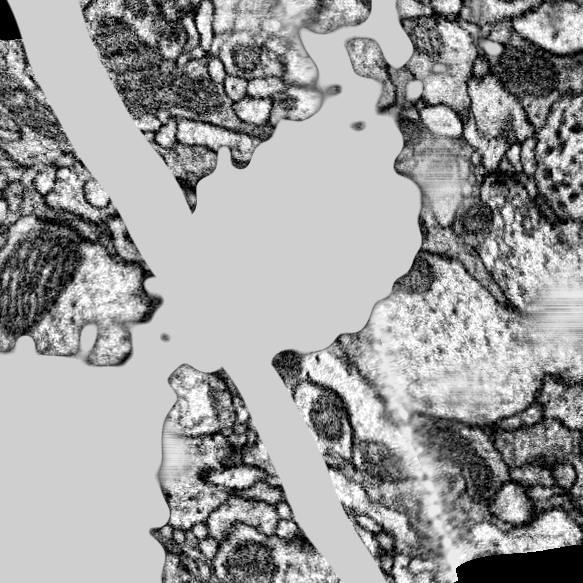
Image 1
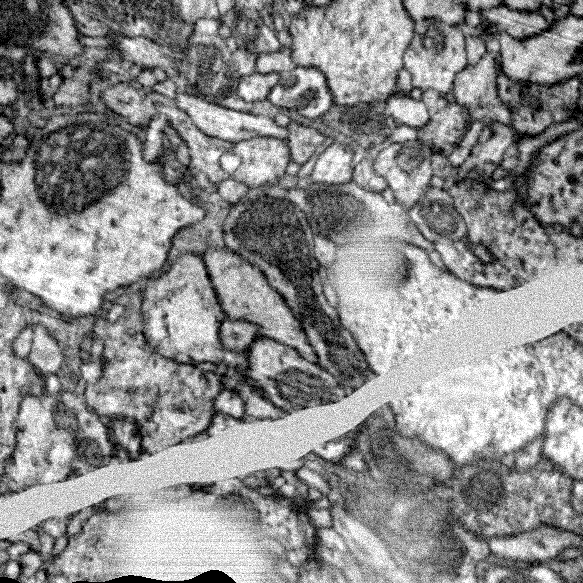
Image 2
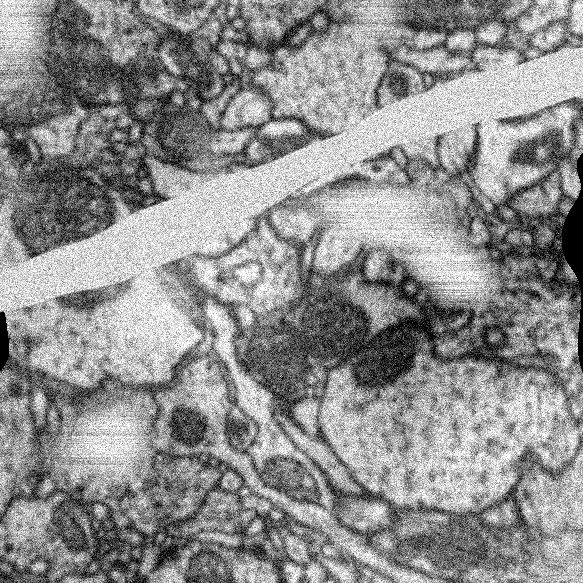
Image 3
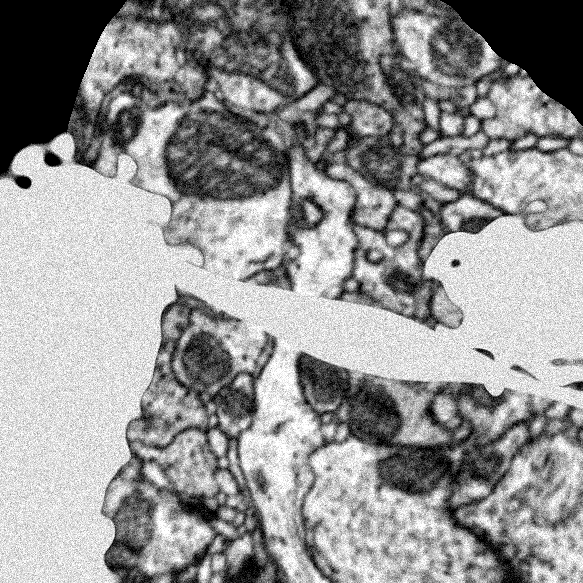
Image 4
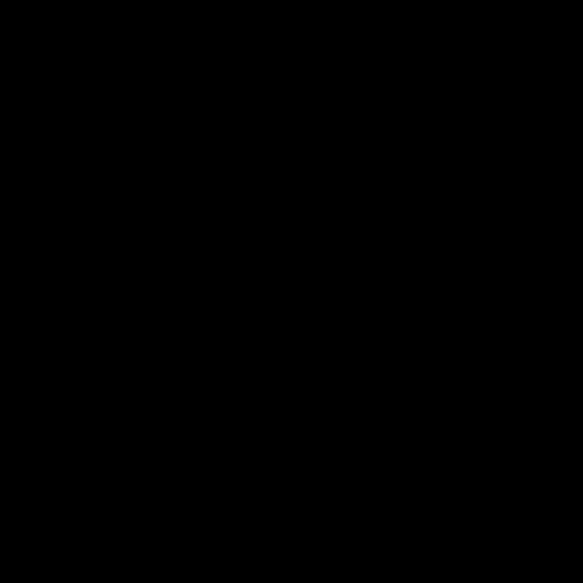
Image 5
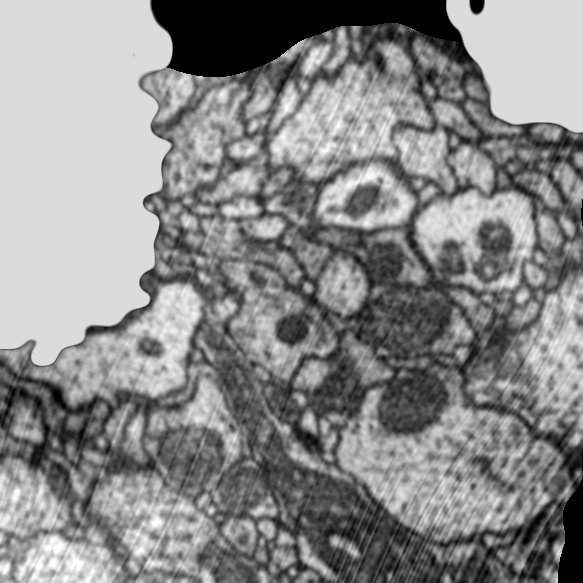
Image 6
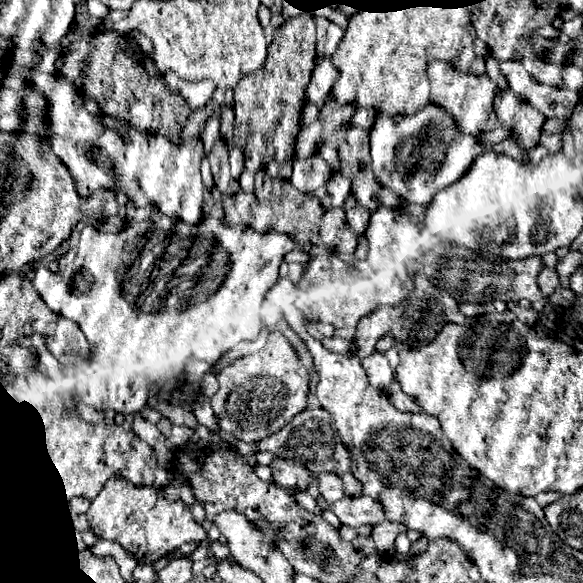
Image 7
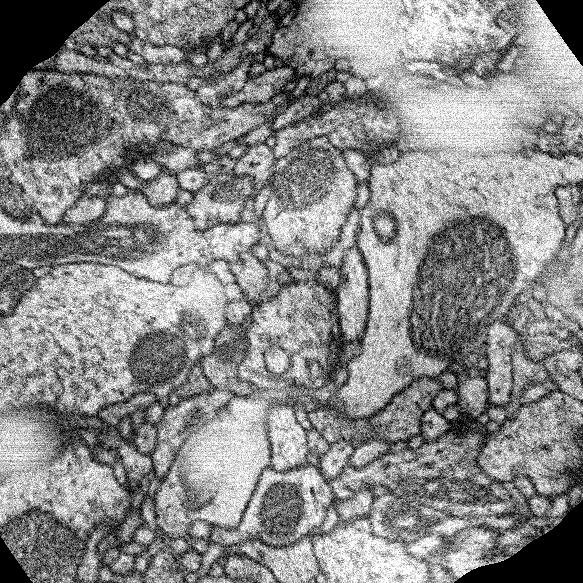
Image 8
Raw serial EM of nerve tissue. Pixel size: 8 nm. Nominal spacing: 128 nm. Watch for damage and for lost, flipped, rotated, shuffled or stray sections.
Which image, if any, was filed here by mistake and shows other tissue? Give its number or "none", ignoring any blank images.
none

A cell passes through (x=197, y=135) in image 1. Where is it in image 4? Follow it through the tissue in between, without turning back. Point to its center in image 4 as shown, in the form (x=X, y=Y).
(x=371, y=214)

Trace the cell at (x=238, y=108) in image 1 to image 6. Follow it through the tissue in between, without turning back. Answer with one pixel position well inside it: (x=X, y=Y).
(x=267, y=229)

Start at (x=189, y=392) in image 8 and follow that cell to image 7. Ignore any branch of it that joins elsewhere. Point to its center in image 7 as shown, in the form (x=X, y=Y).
(x=468, y=310)

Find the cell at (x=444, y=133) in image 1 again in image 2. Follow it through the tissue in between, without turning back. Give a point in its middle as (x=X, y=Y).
(x=410, y=113)

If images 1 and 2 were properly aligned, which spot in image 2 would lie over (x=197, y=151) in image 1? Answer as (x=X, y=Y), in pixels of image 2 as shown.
(x=185, y=120)

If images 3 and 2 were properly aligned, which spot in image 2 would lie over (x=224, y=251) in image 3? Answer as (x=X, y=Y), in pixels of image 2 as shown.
(x=243, y=140)

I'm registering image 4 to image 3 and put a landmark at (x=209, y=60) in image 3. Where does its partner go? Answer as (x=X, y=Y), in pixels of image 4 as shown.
(x=441, y=115)

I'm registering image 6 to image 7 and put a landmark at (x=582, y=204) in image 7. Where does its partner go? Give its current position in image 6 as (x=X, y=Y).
(x=525, y=246)

